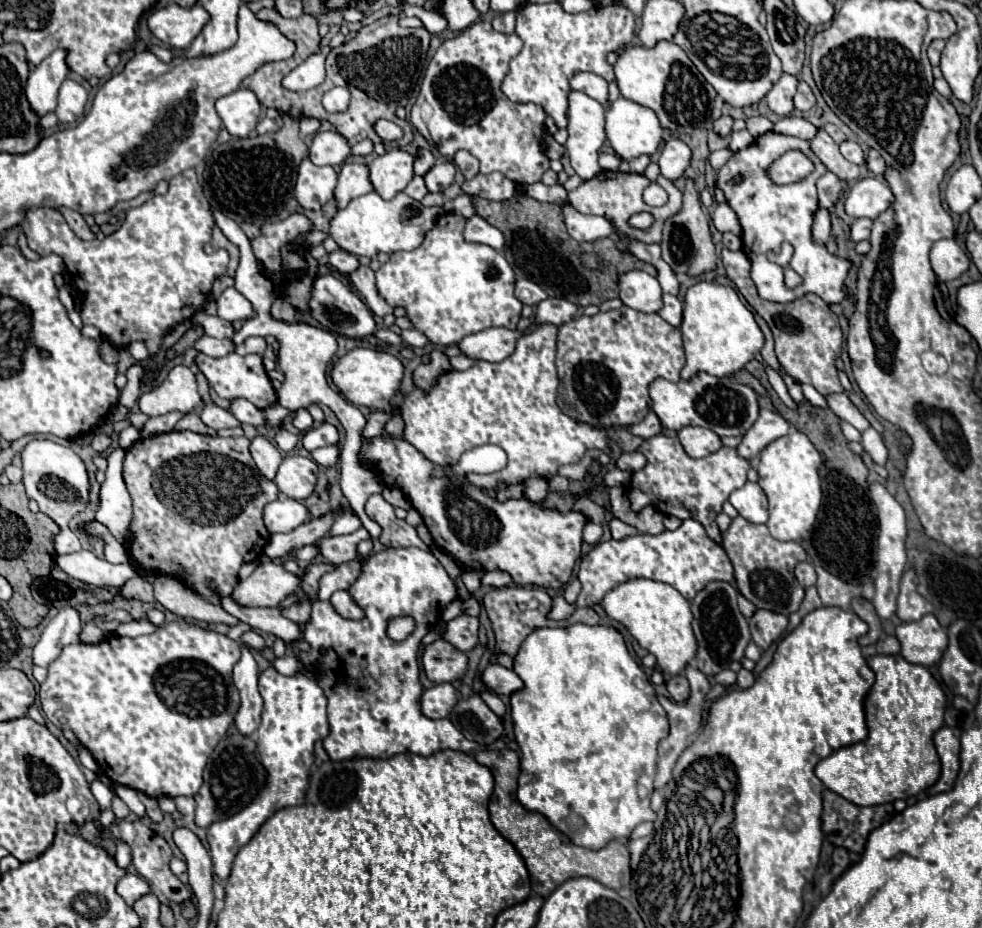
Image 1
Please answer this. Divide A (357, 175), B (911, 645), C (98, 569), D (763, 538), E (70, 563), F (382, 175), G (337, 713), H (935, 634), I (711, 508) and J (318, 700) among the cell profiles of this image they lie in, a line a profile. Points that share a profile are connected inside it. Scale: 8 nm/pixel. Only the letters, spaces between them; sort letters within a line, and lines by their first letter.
A
B H
C E
D
F
G
I
J

